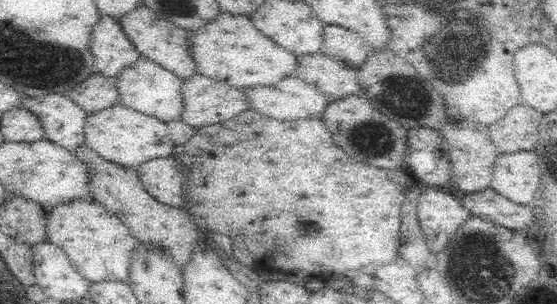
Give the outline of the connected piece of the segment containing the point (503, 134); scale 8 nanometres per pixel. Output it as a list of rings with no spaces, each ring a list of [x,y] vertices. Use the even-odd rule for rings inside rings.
[[[525,105],[513,108],[505,118],[489,126],[489,134],[499,154],[511,154],[521,150],[535,150],[539,140],[541,114]]]

